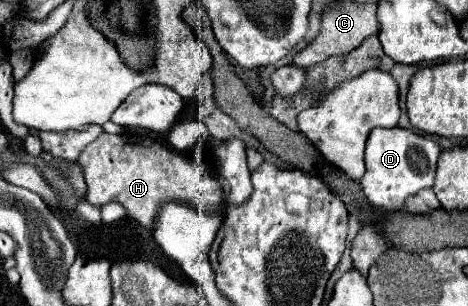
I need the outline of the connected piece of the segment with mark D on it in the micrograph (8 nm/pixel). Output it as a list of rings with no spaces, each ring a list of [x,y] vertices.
[[[376,127],[366,141],[366,173],[360,179],[368,201],[382,211],[400,211],[408,195],[424,187],[432,187],[436,175],[436,161],[440,155],[438,143],[402,127]]]

